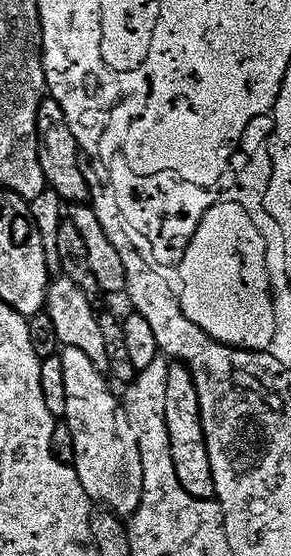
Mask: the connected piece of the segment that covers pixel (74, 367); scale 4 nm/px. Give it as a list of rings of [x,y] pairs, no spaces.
[[[68,347],[60,356],[63,359],[64,391],[67,393],[64,423],[70,426],[70,439],[74,442],[73,462],[80,481],[95,504],[113,511],[115,515],[133,516],[140,509],[140,501],[144,497],[144,461],[140,461],[140,445],[136,441],[132,421],[128,421],[123,400],[114,396],[109,381],[102,376],[103,368],[97,367],[88,357],[88,353]]]

